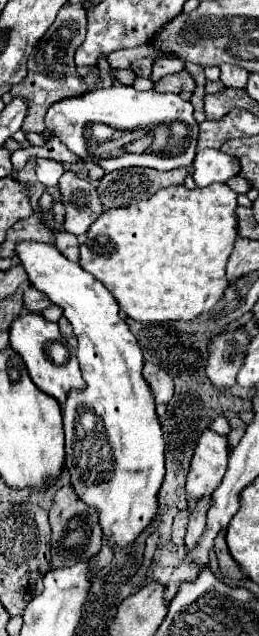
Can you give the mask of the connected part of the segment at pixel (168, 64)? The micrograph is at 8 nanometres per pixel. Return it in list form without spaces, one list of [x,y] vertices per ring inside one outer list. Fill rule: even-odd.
[[[161,58],[153,64],[151,79],[157,82],[166,75],[179,73],[183,70],[184,63],[181,60]]]

